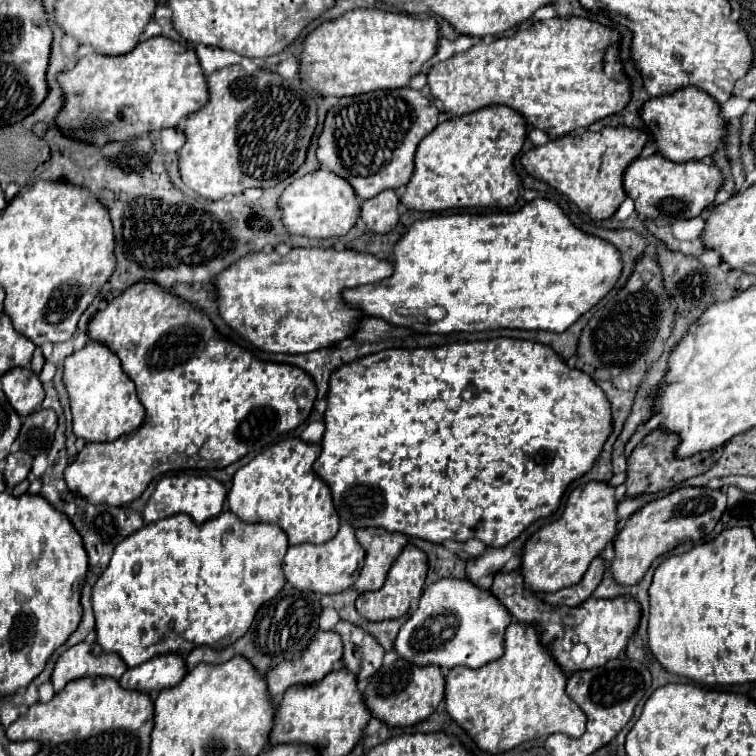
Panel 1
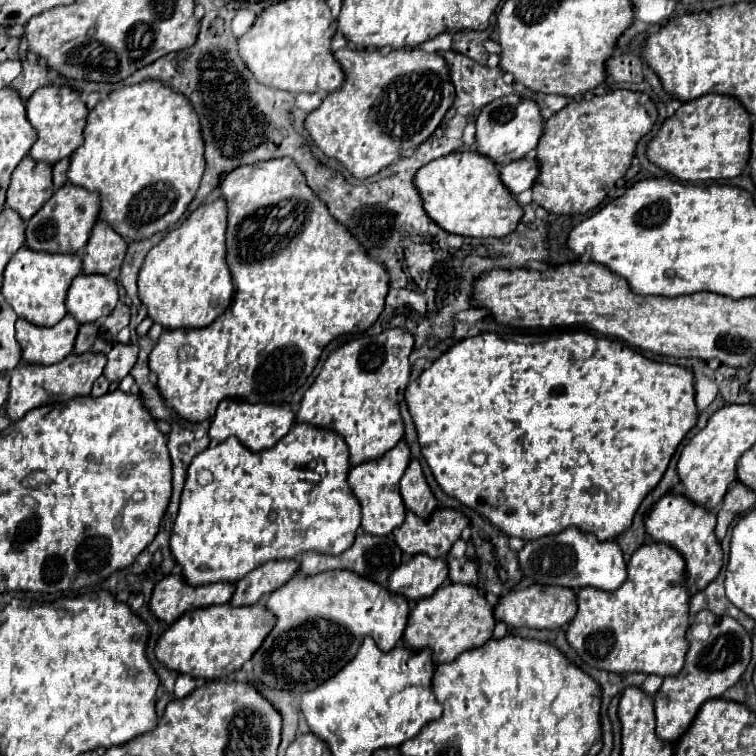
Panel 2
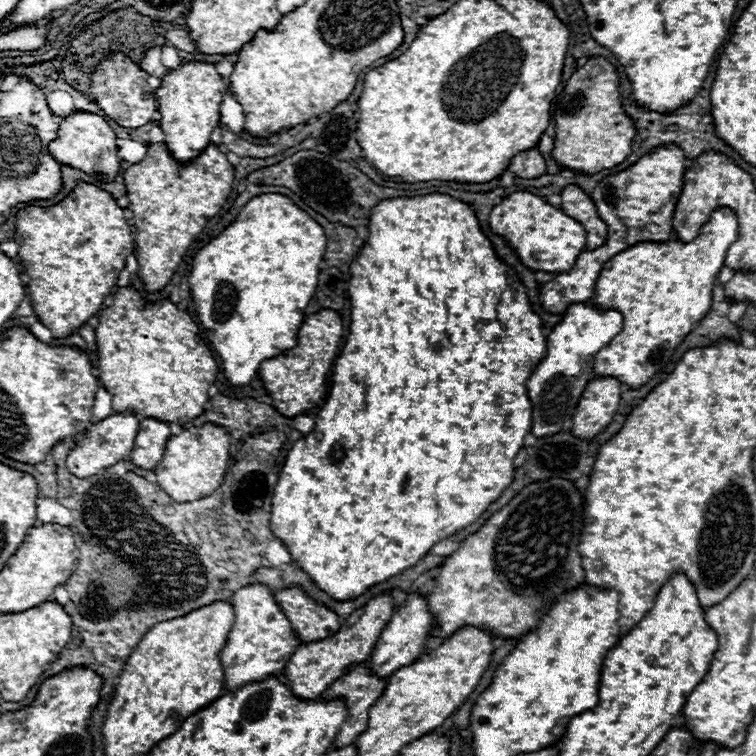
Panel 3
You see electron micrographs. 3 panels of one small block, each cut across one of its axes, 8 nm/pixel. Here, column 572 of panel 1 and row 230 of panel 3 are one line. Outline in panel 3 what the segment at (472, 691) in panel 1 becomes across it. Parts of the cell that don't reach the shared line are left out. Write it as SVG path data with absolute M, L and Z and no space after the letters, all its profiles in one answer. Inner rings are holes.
M718 208L712 212L710 220L702 226L702 232L692 242L666 240L666 242L640 242L630 246L628 250L610 258L594 288L592 302L598 310L618 310L622 314L622 330L620 334L596 354L594 376L612 376L628 388L636 390L644 386L662 366L672 362L672 354L684 342L684 338L700 324L700 320L708 314L712 306L712 288L720 268L724 266L728 248L738 238L738 220L736 214L728 208Z

